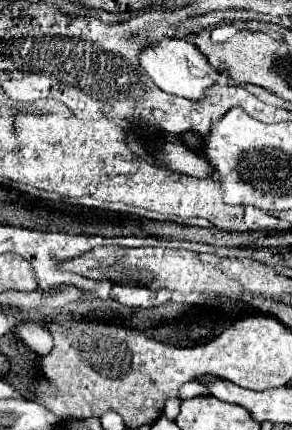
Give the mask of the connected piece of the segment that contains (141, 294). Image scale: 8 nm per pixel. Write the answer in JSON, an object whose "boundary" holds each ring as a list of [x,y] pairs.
{"boundary":[[[114,285],[112,297],[128,307],[158,307],[166,303],[172,297],[170,289],[150,289],[150,287],[138,287],[138,285]]]}

